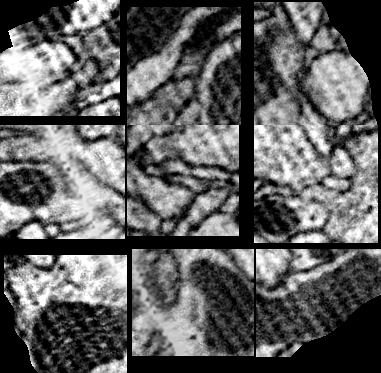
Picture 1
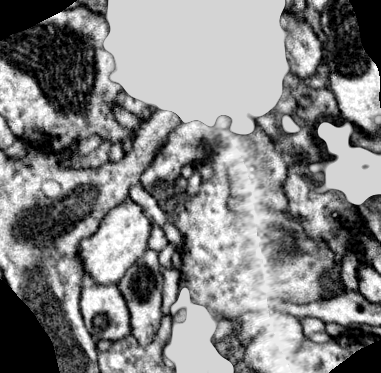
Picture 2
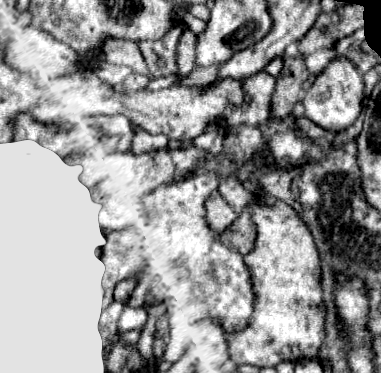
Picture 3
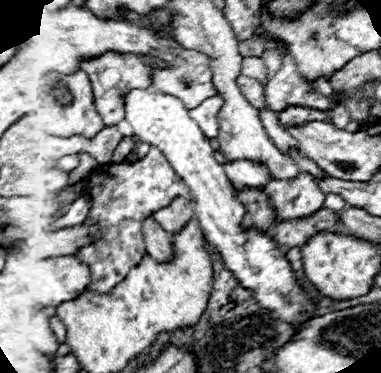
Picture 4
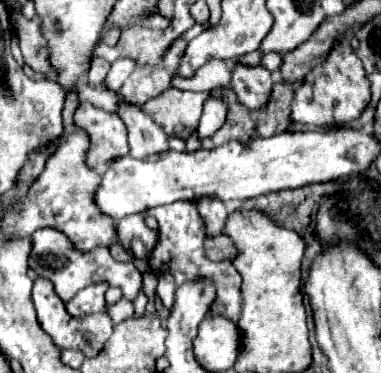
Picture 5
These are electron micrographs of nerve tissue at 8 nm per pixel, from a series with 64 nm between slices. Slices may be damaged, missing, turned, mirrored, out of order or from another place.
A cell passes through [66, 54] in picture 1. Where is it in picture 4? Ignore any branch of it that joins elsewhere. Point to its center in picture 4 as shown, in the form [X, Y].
[339, 266]

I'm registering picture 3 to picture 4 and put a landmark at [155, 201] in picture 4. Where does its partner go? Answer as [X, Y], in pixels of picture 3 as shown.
[196, 222]

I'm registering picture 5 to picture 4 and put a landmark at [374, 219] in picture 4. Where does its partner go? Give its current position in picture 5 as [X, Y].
[315, 43]

